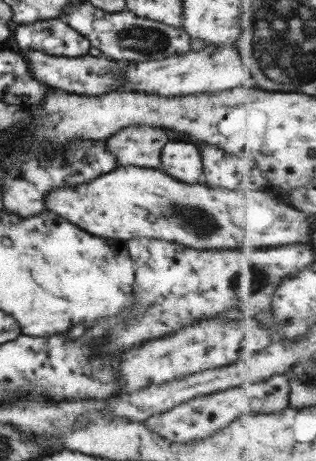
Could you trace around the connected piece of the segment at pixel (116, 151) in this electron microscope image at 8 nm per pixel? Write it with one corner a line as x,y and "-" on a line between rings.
128,126
105,140
107,151
115,156
116,166
154,168
160,166
160,150
168,142
166,132
150,126

